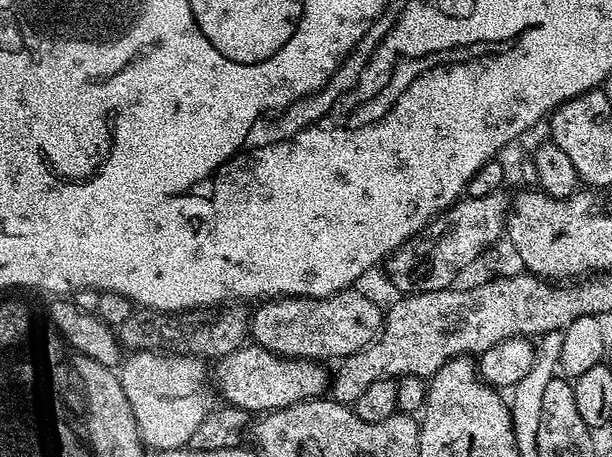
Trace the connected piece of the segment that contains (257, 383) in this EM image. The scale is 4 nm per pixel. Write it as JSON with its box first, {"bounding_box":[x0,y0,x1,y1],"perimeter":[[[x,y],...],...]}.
{"bounding_box":[220,346,330,414],"perimeter":[[[245,346],[230,356],[223,357],[224,373],[220,376],[220,388],[229,405],[243,409],[248,414],[266,414],[291,404],[312,402],[330,388],[330,372],[312,358],[293,358],[271,352],[268,348]]]}

